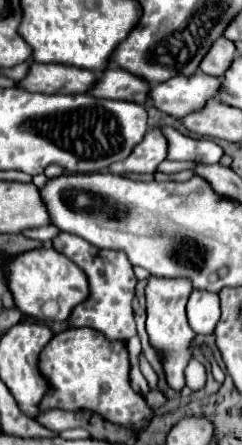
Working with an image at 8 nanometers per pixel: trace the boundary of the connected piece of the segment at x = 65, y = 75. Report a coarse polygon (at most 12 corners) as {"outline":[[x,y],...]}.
{"outline":[[32,62],[16,82],[42,94],[86,94],[96,74]]}

